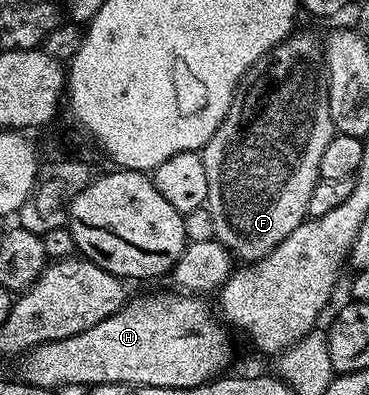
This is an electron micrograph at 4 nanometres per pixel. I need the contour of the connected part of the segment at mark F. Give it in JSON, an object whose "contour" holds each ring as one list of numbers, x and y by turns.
{"contour":[[293,32,292,36,287,37,282,43,278,43,272,48,272,52,266,56,258,58,248,70,242,88,237,92,232,101,232,106,227,115,222,119,218,131,210,135,210,139,202,150,204,166,206,167,206,187,208,188,208,199,206,208,214,219,214,235,216,240,232,254,233,258,240,263,251,263,261,261,294,227,298,227,307,217,310,207,310,194,314,192,314,187,320,182,320,168,322,167,322,154,326,151,326,146,334,135,334,128,331,119,330,103,328,102,328,86,326,84,325,70,322,68,322,41,312,33]]}

